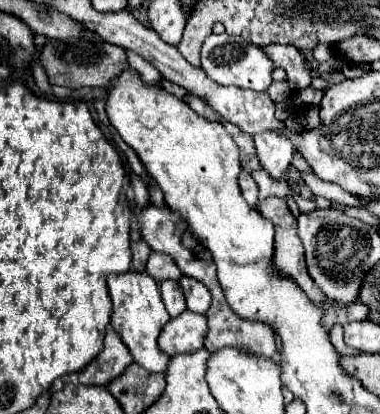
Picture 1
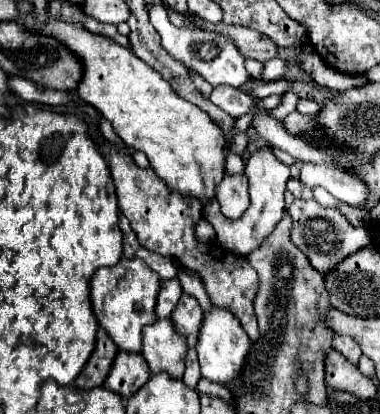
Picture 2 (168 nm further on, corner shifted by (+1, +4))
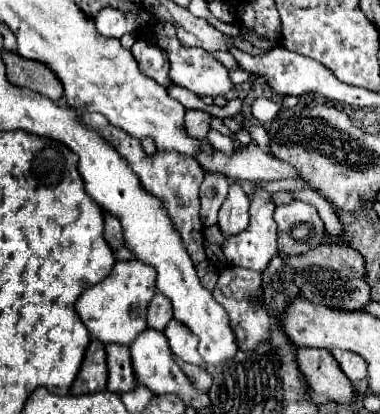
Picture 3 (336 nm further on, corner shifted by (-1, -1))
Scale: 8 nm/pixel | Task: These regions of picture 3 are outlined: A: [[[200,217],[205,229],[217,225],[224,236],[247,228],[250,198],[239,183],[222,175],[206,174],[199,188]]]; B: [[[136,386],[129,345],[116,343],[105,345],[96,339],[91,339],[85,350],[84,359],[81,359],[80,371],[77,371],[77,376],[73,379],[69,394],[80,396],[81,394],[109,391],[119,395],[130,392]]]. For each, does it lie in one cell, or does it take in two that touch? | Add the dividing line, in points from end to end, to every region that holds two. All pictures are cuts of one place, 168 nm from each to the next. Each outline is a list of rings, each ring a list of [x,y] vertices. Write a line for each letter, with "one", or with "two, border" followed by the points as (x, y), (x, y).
A: two, border (232, 182), (228, 186), (226, 196), (217, 211), (217, 224)
B: two, border (105, 345), (106, 368), (107, 390)

